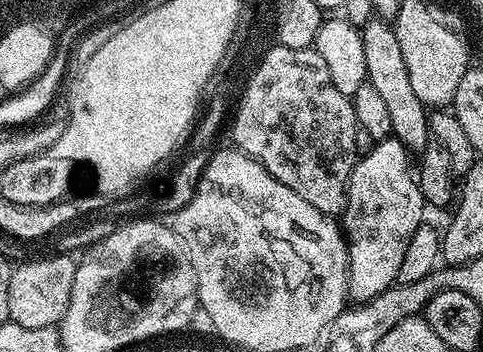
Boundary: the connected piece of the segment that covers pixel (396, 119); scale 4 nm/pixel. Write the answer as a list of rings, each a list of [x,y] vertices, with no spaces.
[[[373,17],[361,28],[361,44],[365,51],[366,82],[381,93],[389,113],[391,133],[400,139],[408,151],[422,153],[429,142],[428,108],[423,106],[421,97],[413,93],[413,85],[409,82],[409,72],[405,70],[405,56],[401,53],[401,44],[397,42],[397,33],[388,20]]]

